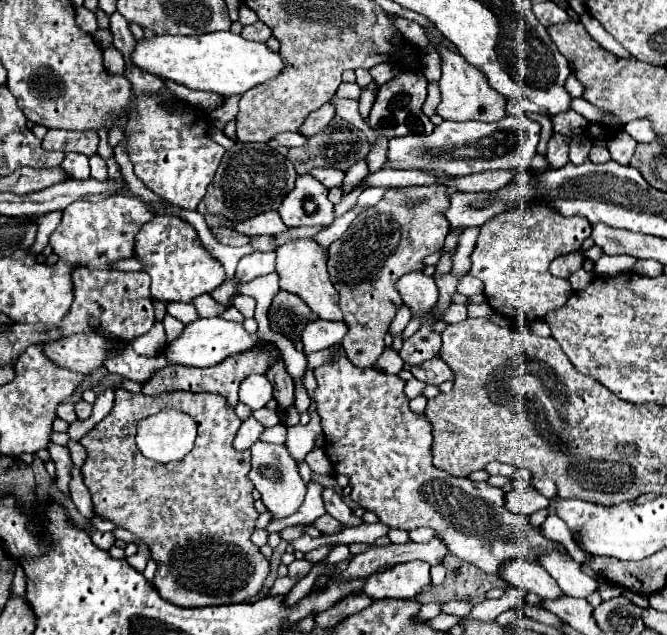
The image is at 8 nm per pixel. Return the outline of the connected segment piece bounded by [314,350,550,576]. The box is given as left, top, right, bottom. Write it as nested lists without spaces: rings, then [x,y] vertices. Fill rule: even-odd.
[[[336,350],[330,362],[314,368],[314,376],[318,380],[314,404],[320,416],[328,458],[336,474],[350,478],[354,502],[358,502],[364,510],[372,510],[378,520],[390,528],[432,528],[436,532],[436,538],[444,540],[446,548],[454,556],[478,566],[488,574],[500,576],[500,564],[514,558],[530,560],[532,564],[536,564],[532,548],[544,548],[544,544],[550,544],[550,540],[542,536],[542,526],[532,526],[524,516],[508,512],[504,508],[504,492],[500,488],[494,488],[488,482],[454,478],[448,472],[432,466],[432,428],[428,426],[430,422],[424,414],[414,414],[410,410],[408,398],[404,394],[404,380],[394,374],[378,372],[374,368],[358,368],[346,358],[344,350]]]

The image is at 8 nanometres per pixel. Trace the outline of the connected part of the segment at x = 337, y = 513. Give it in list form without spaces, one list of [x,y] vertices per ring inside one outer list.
[[[324,488],[322,500],[324,500],[326,512],[328,512],[330,516],[334,516],[338,522],[342,522],[342,524],[346,524],[346,526],[358,526],[358,524],[362,524],[362,520],[356,518],[356,516],[352,516],[350,508],[344,504],[344,500],[342,500],[332,488]]]

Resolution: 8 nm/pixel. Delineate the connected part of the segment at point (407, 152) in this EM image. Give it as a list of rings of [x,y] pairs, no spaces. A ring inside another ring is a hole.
[[[504,116],[498,122],[442,122],[432,134],[400,136],[388,140],[388,168],[394,170],[438,170],[448,176],[466,176],[482,170],[530,168],[540,140],[540,124],[522,116]]]

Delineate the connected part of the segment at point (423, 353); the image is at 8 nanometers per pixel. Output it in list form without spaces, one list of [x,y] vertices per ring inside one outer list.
[[[430,320],[430,322],[424,322],[422,328],[410,336],[408,340],[404,340],[404,346],[400,350],[400,356],[406,364],[414,366],[414,364],[420,364],[424,360],[430,360],[434,356],[440,354],[440,346],[442,346],[442,340],[440,340],[440,334],[432,330],[432,324],[436,320]]]

